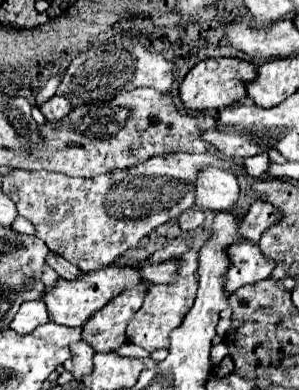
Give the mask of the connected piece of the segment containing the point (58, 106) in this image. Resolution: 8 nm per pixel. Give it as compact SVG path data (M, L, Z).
M54 95L50 101L46 101L46 103L40 105L40 111L44 113L46 121L50 121L50 123L62 121L62 119L68 115L70 109L72 109L72 107L70 107L68 99L66 99L66 97L58 97L58 95Z

